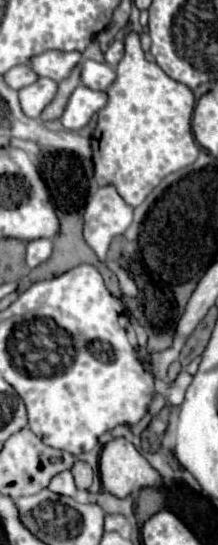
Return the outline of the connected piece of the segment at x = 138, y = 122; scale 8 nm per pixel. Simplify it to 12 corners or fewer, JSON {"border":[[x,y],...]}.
{"border":[[128,33],[98,111],[98,185],[138,207],[192,165],[192,89]]}

